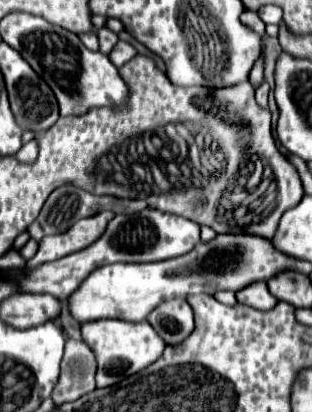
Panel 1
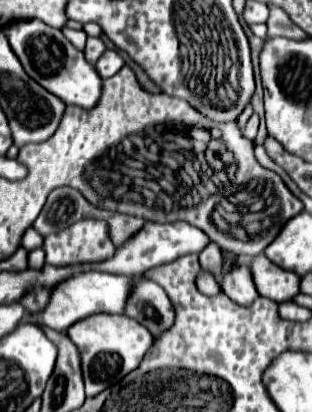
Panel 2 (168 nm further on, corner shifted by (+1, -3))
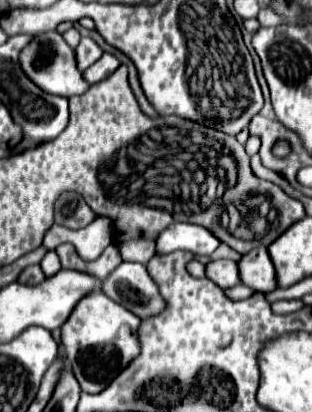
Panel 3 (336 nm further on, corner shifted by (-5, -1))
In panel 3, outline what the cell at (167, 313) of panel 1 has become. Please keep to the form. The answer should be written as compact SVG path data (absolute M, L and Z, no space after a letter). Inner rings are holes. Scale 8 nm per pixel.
M123 262L117 266L113 274L103 280L103 292L141 320L157 316L165 310L159 286L147 274L143 264Z

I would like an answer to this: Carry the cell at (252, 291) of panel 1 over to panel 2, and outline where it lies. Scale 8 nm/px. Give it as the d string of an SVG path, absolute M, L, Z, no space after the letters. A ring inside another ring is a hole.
M241 262L241 264L233 266L229 272L225 272L225 276L221 280L221 288L233 302L237 302L241 306L251 304L259 296L247 262Z

